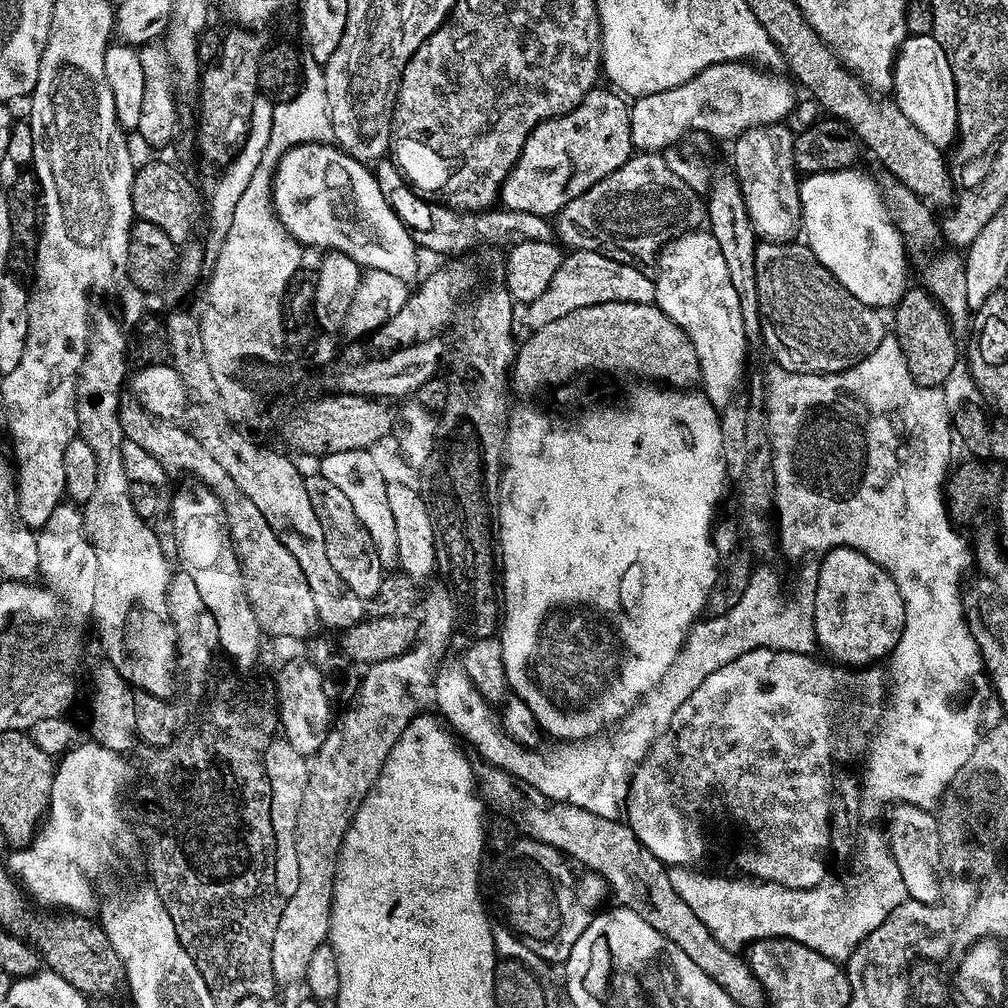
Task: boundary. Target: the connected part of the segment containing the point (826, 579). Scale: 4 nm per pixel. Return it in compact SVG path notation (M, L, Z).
M836 548L832 552L827 553L818 568L814 593L816 595L814 632L816 632L817 638L820 639L821 646L833 656L829 656L833 661L855 670L879 665L881 662L887 661L895 653L896 648L900 645L900 639L903 636L904 627L906 626L906 602L902 598L902 590L898 586L896 579L882 565L875 564L865 552L857 552L855 548Z

